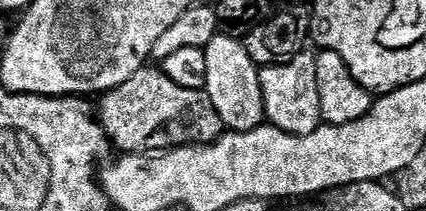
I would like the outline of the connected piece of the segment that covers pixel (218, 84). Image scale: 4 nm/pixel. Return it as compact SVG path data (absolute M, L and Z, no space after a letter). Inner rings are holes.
M214 36L206 47L208 58L208 78L206 79L206 97L216 106L220 114L223 129L232 132L247 132L263 127L267 123L264 110L264 94L260 90L259 65L248 58L245 43L231 36Z

